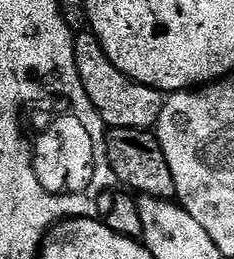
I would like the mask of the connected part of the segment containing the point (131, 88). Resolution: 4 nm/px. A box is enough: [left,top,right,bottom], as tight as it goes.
[75,30,165,129]

